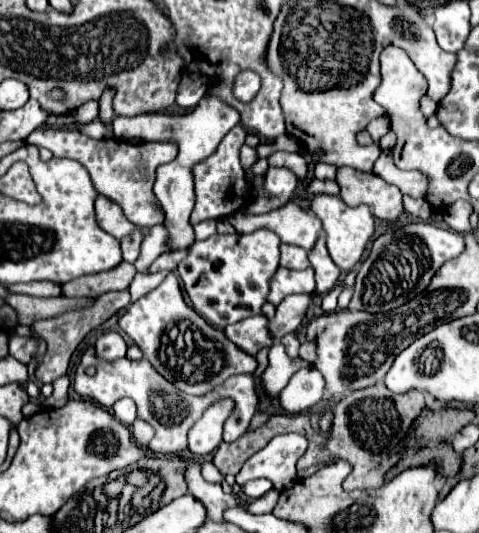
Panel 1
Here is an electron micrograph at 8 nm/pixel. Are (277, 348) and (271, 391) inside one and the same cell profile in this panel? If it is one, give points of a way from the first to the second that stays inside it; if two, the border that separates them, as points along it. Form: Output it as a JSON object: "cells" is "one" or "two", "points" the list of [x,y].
{"cells":"one","points":[[280,370]]}

